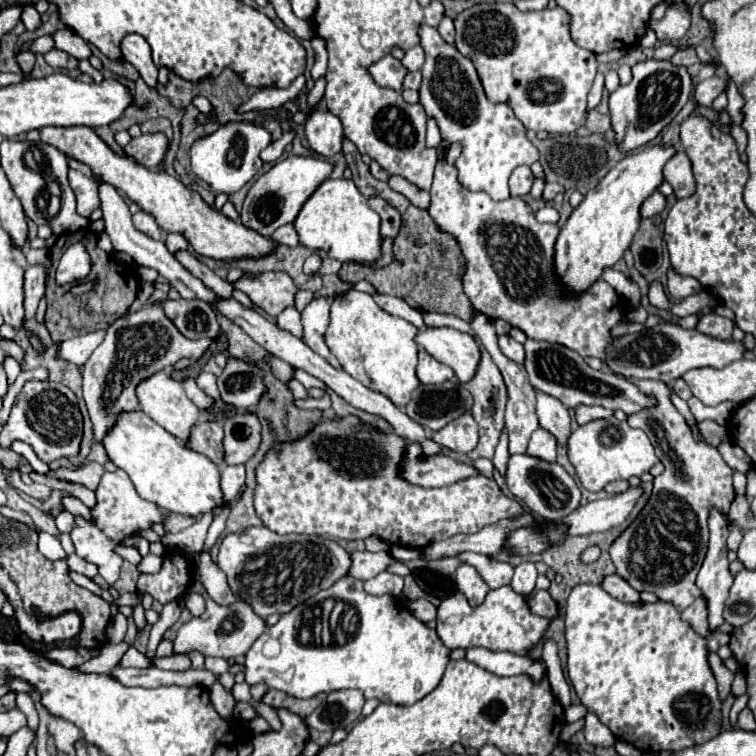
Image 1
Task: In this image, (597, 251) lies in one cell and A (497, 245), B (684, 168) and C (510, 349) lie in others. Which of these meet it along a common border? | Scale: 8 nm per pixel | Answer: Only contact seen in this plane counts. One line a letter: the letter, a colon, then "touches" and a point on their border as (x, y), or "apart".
A: touches (559, 275)
B: touches (665, 163)
C: apart

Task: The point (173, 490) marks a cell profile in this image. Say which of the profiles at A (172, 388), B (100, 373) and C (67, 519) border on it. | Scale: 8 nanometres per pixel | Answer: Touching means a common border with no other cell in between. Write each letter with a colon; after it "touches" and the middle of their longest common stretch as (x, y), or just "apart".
A: touches (161, 426)
B: touches (117, 422)
C: apart

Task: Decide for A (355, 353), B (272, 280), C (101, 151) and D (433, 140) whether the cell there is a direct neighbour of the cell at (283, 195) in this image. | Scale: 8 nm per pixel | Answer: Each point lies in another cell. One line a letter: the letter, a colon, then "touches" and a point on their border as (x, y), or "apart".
A: apart
B: apart
C: touches (253, 230)
D: apart

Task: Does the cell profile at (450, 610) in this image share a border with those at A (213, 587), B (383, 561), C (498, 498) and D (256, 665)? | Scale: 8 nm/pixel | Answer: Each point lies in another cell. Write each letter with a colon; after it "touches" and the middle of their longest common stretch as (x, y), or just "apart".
A: apart
B: apart
C: apart
D: touches (442, 640)

